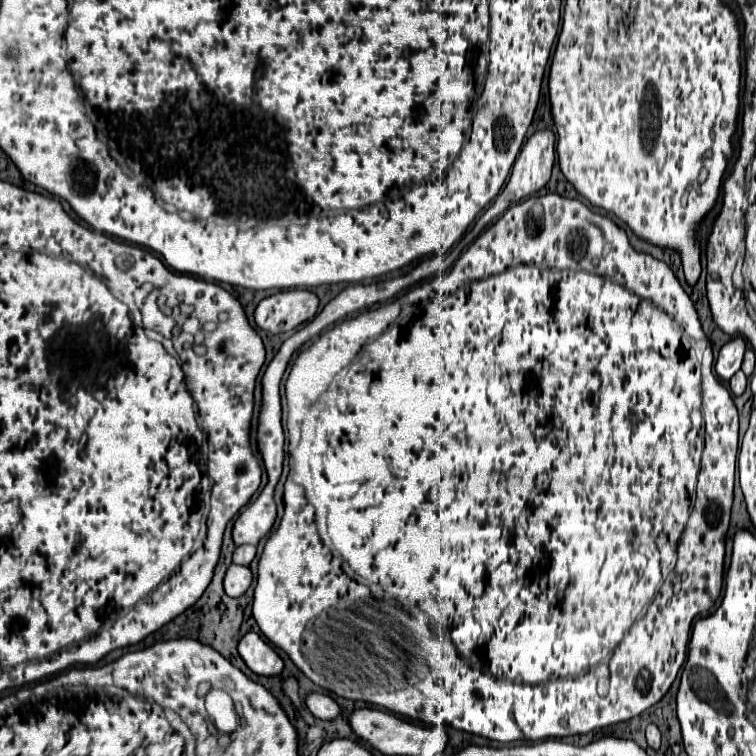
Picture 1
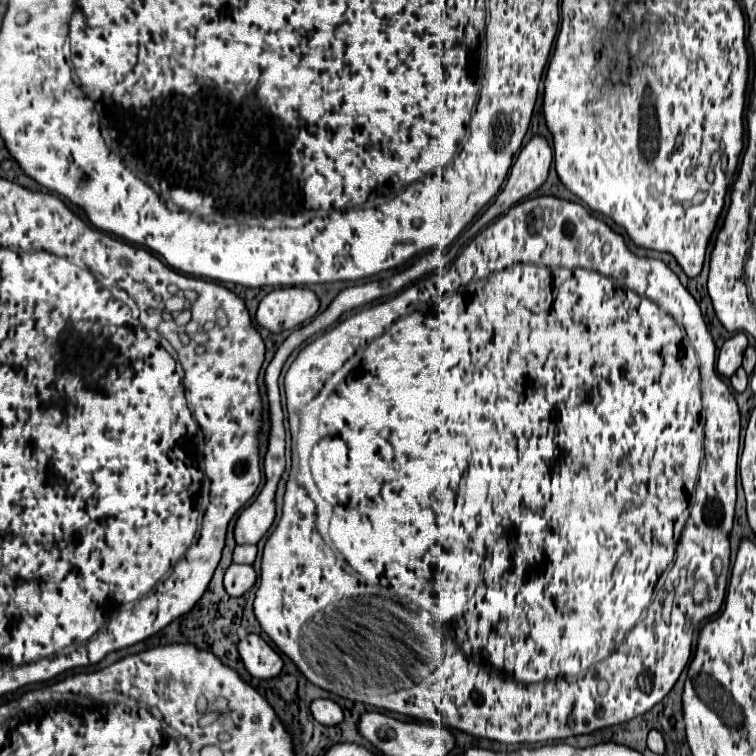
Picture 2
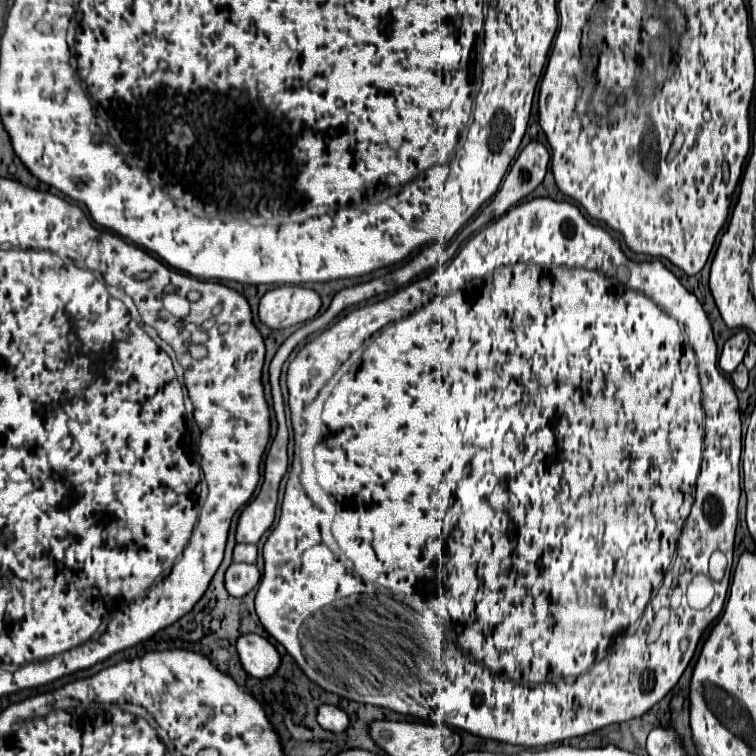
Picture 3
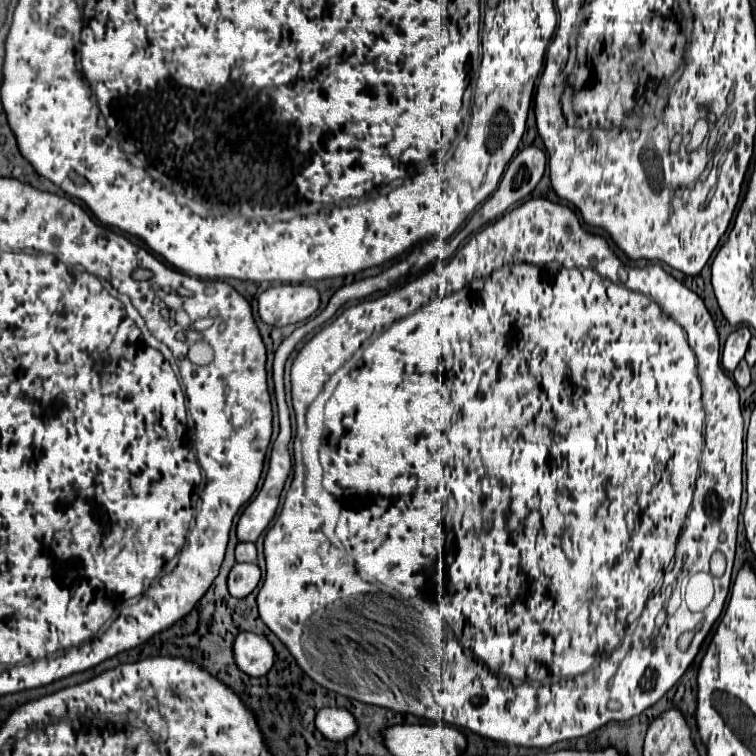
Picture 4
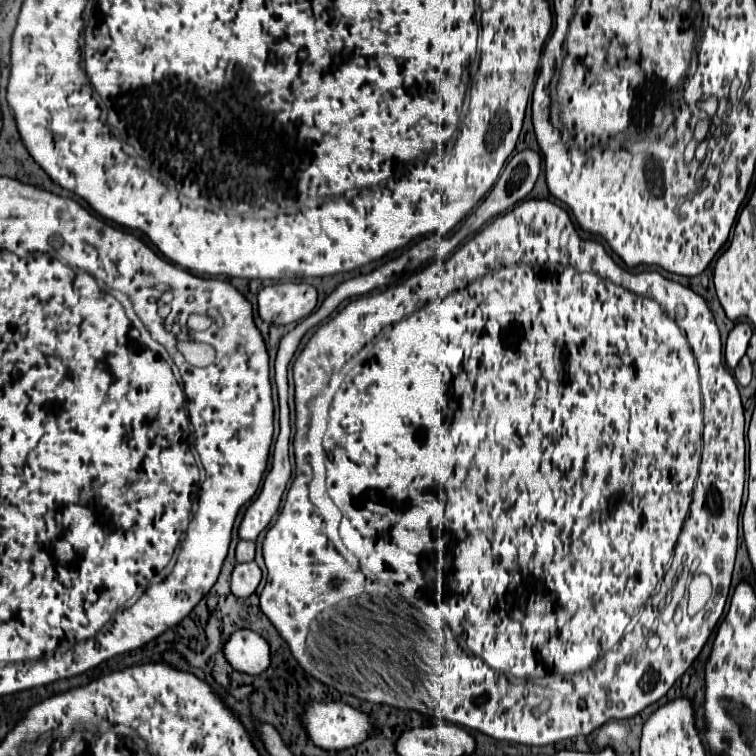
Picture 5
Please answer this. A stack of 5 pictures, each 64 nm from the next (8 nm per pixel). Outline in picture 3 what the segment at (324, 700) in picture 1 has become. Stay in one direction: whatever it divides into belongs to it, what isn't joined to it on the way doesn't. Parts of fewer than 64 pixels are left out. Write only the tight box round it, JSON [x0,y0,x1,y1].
[318,706,350,734]

